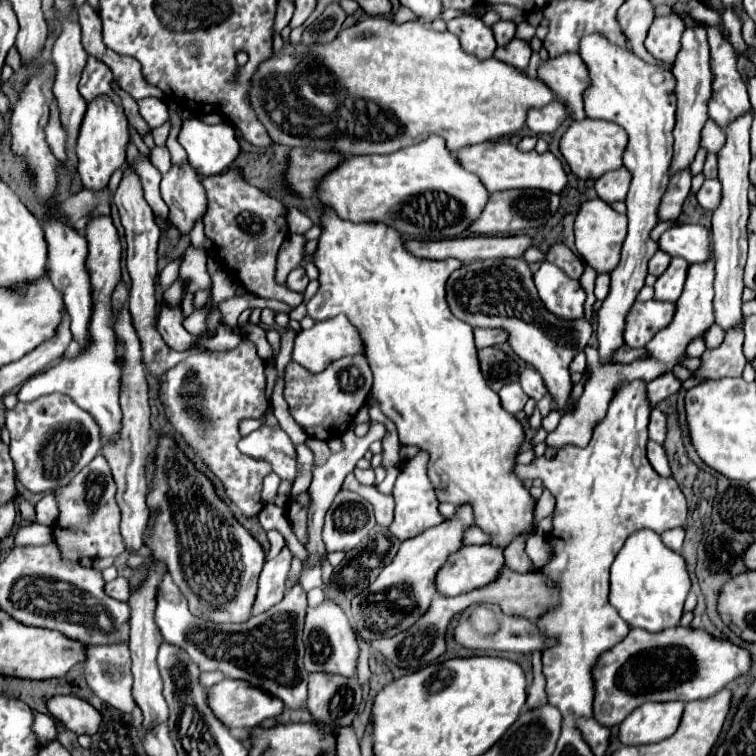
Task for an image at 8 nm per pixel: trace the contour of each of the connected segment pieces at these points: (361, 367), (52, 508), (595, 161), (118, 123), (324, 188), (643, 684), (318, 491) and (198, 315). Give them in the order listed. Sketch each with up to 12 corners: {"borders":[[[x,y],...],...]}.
{"borders":[[[362,354],[312,376],[286,366],[284,398],[310,438],[342,436],[372,388]],[[46,494],[36,504],[38,522],[56,524],[60,508],[56,494]],[[608,120],[572,122],[560,152],[578,178],[622,168],[628,134]],[[110,96],[88,104],[76,144],[84,188],[126,162],[128,120]],[[444,140],[344,158],[318,182],[342,220],[472,236],[488,192]],[[684,626],[630,628],[592,666],[594,720],[704,700],[750,654]],[[372,422],[368,436],[346,432],[346,450],[332,452],[314,468],[306,550],[324,556],[324,512],[372,442],[386,428]],[[204,310],[192,312],[184,328],[192,334],[206,330]]]}

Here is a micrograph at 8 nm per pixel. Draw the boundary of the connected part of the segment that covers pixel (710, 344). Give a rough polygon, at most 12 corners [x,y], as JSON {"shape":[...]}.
{"shape":[[712,326],[706,332],[706,348],[718,348],[724,340],[724,330]]}

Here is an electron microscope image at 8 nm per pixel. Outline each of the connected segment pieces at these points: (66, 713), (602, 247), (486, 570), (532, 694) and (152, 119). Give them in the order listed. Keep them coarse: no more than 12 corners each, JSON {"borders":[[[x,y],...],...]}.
{"borders":[[[52,696],[48,714],[74,734],[92,734],[100,712],[76,696]],[[594,198],[574,220],[576,250],[598,274],[612,272],[626,216]],[[464,546],[436,572],[436,590],[476,590],[504,566],[500,548]],[[540,652],[532,654],[534,682],[528,690],[526,706],[542,708],[546,700],[546,680]],[[158,98],[138,100],[150,130],[168,120],[168,108]]]}

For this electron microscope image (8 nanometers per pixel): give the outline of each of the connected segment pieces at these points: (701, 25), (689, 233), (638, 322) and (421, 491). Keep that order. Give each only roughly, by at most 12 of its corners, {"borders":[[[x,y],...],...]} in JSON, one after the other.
{"borders":[[[706,22],[674,62],[678,112],[670,174],[692,164],[712,96]],[[678,224],[658,246],[670,256],[704,264],[710,228]],[[636,302],[624,340],[646,346],[672,322],[674,302]],[[424,452],[402,462],[394,484],[398,540],[446,520]]]}

